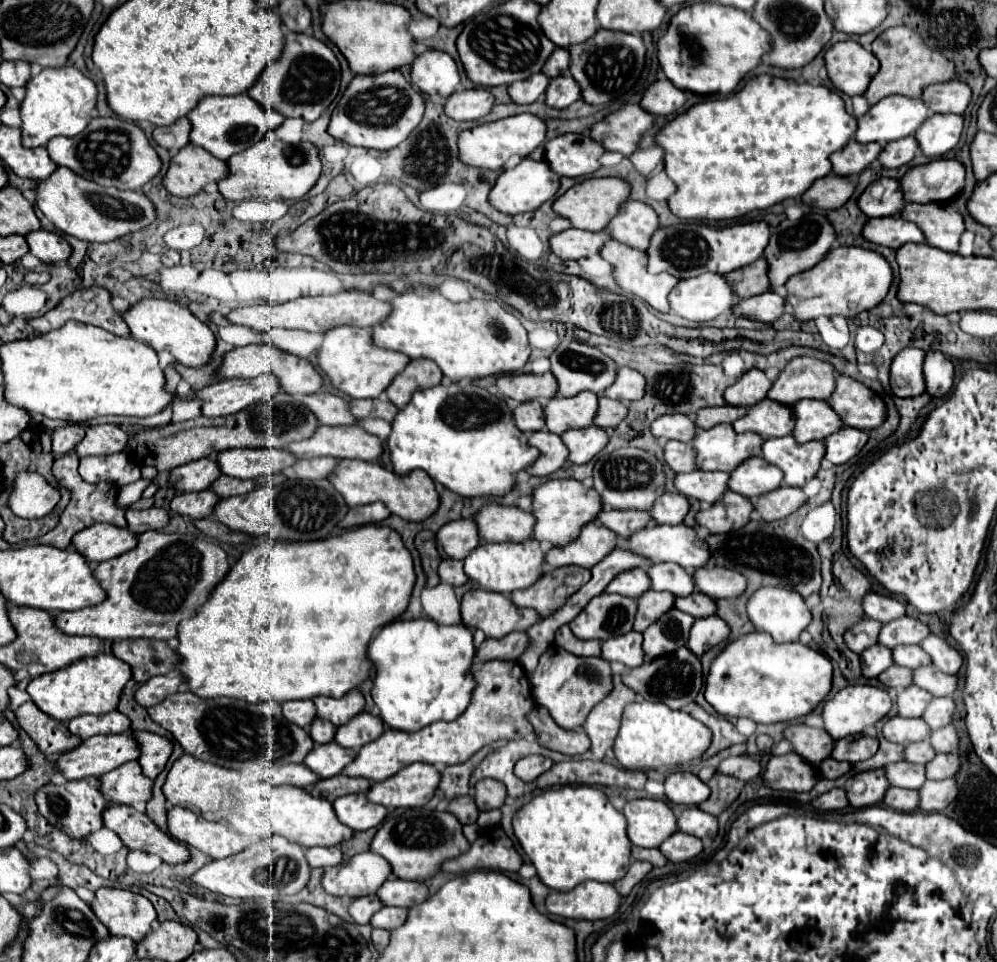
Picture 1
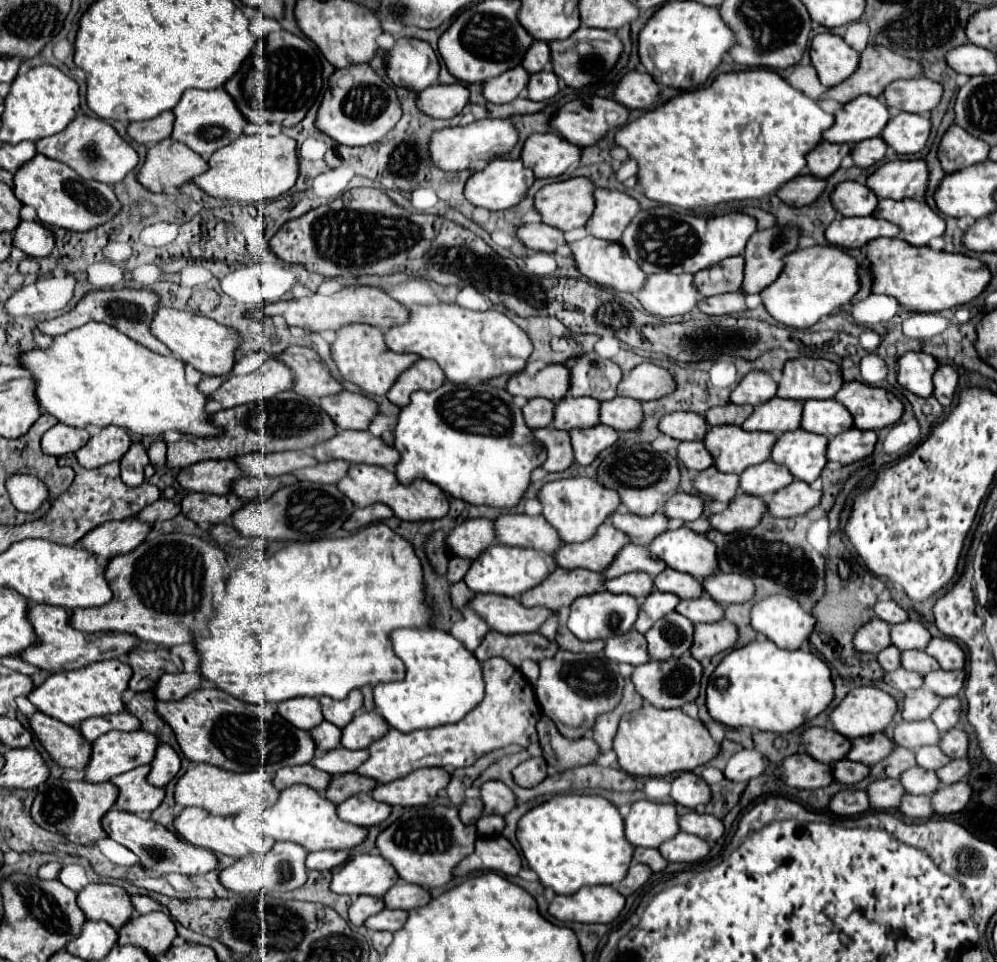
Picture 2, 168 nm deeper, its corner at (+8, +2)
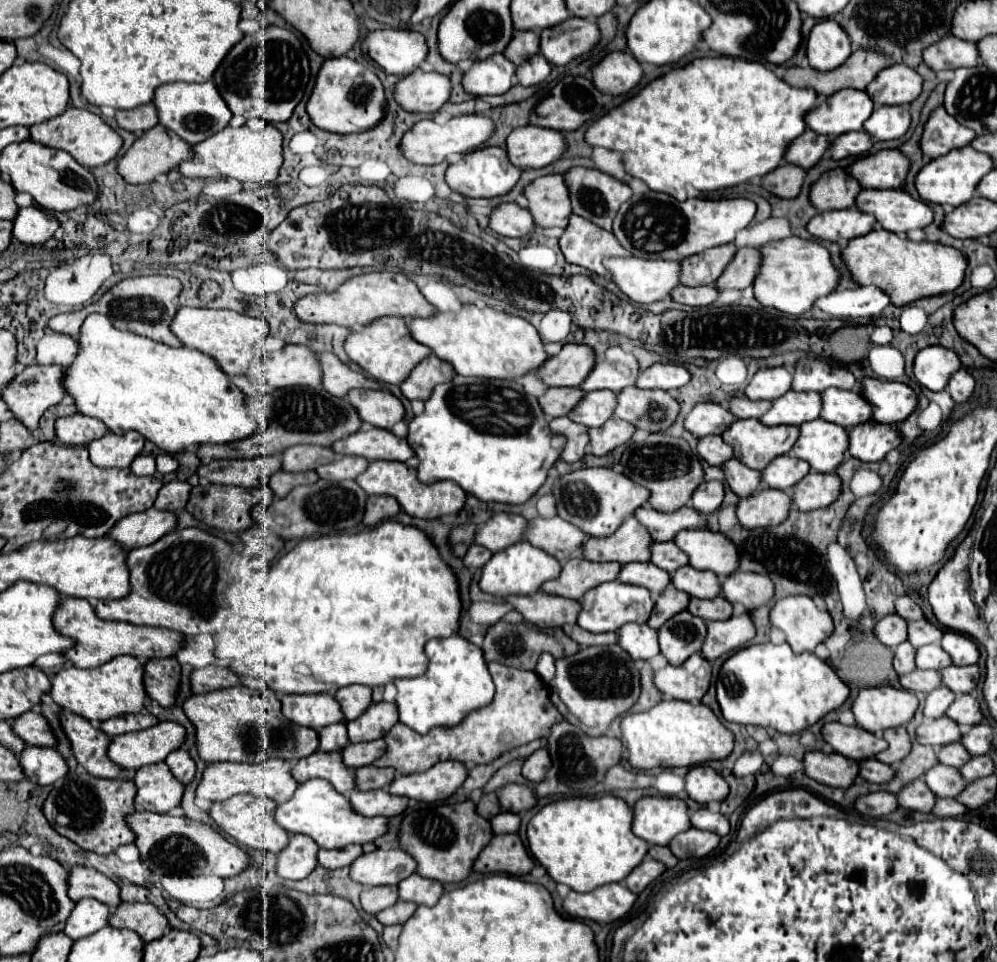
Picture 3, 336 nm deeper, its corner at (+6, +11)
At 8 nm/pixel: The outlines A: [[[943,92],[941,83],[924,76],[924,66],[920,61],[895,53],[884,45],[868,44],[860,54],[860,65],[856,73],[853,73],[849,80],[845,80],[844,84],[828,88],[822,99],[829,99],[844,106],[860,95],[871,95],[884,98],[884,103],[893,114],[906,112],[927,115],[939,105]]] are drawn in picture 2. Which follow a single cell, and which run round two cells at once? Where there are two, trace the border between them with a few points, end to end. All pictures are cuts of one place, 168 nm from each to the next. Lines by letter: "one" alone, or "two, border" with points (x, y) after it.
A: two, border (923, 76), (919, 75), (912, 78), (894, 80), (884, 90), (882, 97)

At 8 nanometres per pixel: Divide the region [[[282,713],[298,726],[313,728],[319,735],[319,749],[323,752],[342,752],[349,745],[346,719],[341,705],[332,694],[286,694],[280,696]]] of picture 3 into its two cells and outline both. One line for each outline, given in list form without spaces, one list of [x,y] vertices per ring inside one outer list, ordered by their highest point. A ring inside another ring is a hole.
[[[286,694],[280,696],[280,701],[282,702],[282,713],[287,720],[298,726],[313,728],[317,733],[325,726],[346,723],[341,705],[332,694]]]
[[[346,723],[331,724],[318,732],[320,745],[323,752],[342,752],[349,745]]]

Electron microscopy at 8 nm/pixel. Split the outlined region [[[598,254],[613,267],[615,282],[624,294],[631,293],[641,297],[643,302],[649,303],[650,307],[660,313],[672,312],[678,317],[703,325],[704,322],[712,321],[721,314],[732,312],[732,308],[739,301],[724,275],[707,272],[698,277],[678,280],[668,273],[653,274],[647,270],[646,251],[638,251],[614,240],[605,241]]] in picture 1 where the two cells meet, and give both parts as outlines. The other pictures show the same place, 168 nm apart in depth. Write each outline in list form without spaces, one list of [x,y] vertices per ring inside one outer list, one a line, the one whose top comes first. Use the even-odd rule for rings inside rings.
[[[607,240],[598,254],[613,267],[615,282],[624,291],[624,294],[631,293],[631,295],[641,297],[643,302],[649,303],[650,307],[655,308],[660,313],[667,314],[670,312],[668,295],[673,287],[676,287],[678,279],[668,273],[653,274],[653,272],[649,272],[647,270],[648,257],[646,251],[638,251],[629,245]]]
[[[711,272],[678,280],[668,295],[672,314],[700,325],[732,312],[738,301],[725,276]]]

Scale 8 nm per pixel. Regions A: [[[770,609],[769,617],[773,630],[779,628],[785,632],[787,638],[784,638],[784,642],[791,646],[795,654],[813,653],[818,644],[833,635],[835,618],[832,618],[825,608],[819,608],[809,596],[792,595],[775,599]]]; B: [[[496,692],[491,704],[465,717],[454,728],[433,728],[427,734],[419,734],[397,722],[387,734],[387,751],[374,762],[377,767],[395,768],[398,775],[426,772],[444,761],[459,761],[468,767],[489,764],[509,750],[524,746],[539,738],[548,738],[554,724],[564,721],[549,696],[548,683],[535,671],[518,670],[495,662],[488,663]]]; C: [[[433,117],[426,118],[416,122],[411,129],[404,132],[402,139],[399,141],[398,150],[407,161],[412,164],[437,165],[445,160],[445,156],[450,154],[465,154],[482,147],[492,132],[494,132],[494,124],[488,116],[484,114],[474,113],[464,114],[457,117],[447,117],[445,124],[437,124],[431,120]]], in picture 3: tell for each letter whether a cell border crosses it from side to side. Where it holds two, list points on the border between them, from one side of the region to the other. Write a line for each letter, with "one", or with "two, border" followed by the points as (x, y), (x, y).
A: one
B: one
C: one

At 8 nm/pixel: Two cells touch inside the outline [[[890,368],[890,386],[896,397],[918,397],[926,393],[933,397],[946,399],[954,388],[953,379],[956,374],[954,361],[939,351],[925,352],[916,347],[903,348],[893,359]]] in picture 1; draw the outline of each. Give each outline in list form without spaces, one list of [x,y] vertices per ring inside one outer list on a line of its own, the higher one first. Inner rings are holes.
[[[906,347],[893,359],[890,369],[892,393],[896,397],[918,397],[926,393],[923,372],[927,352],[916,347]]]
[[[930,350],[925,357],[923,372],[925,376],[926,394],[946,399],[954,388],[956,367],[953,359],[939,351]]]

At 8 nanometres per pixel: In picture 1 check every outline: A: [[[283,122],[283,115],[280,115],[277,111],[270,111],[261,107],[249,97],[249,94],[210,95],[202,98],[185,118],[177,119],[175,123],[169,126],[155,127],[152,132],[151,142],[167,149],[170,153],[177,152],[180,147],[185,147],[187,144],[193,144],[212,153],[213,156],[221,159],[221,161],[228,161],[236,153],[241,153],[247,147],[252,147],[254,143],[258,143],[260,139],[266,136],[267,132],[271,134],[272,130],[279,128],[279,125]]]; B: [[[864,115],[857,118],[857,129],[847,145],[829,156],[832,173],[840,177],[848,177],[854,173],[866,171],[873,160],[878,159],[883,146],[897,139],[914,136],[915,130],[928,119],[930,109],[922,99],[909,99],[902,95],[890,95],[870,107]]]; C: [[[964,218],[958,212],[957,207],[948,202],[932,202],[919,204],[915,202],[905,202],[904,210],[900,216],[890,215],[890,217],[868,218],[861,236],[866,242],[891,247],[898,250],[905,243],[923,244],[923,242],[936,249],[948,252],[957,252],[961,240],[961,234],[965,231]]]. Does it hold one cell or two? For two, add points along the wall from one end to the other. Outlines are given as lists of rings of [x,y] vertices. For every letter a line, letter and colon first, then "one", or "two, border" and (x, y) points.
A: two, border (186, 116), (191, 126), (189, 134), (190, 143)
B: two, border (852, 140), (854, 139), (859, 142), (876, 141), (882, 146)
C: two, border (899, 216), (914, 222), (919, 227), (924, 241)

